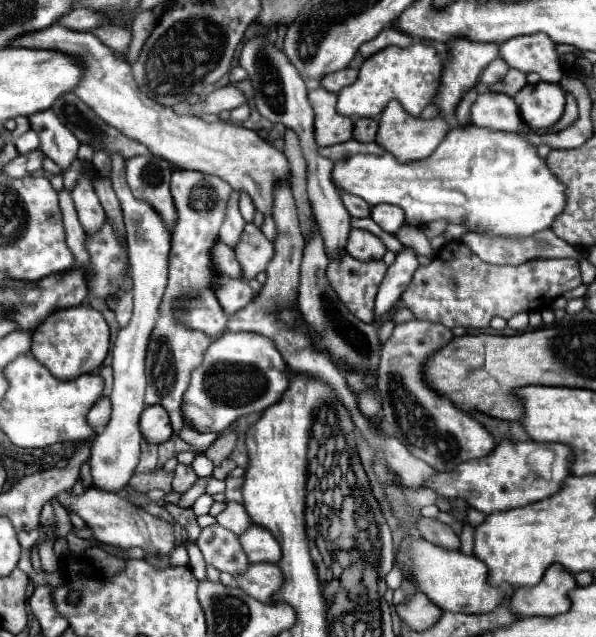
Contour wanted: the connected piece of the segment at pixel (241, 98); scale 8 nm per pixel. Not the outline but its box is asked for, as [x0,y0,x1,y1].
[175,86,247,116]

